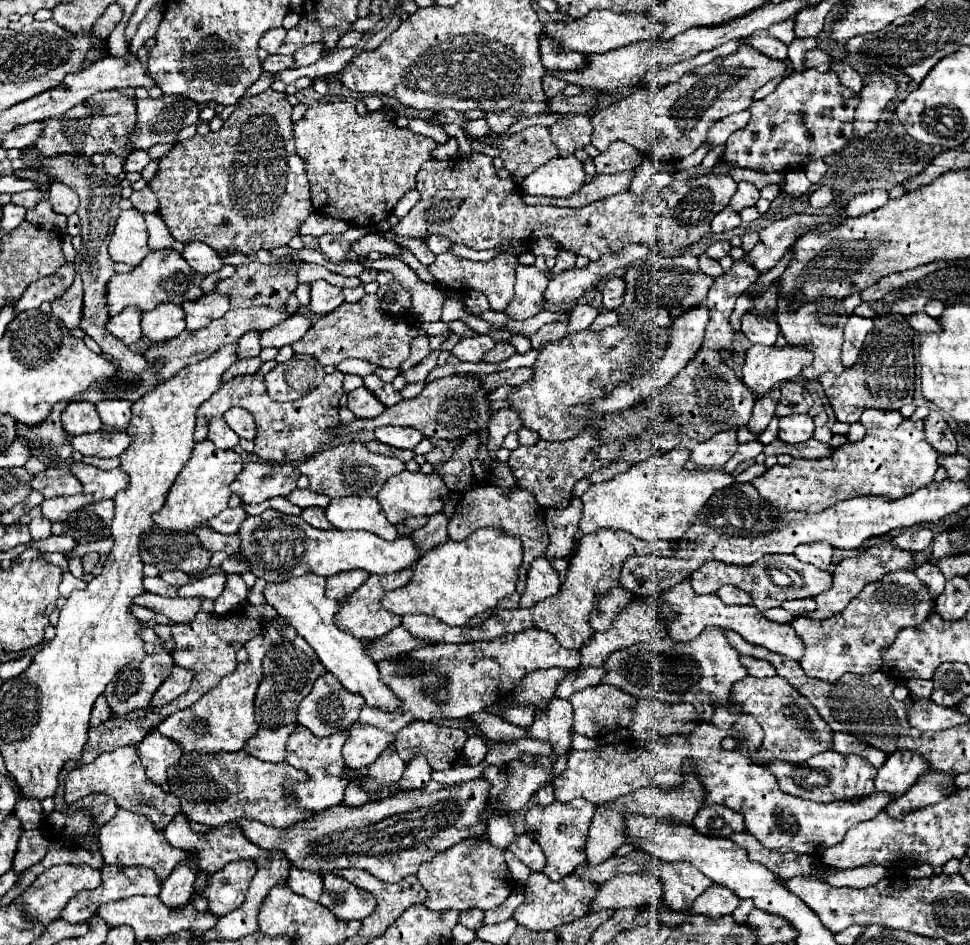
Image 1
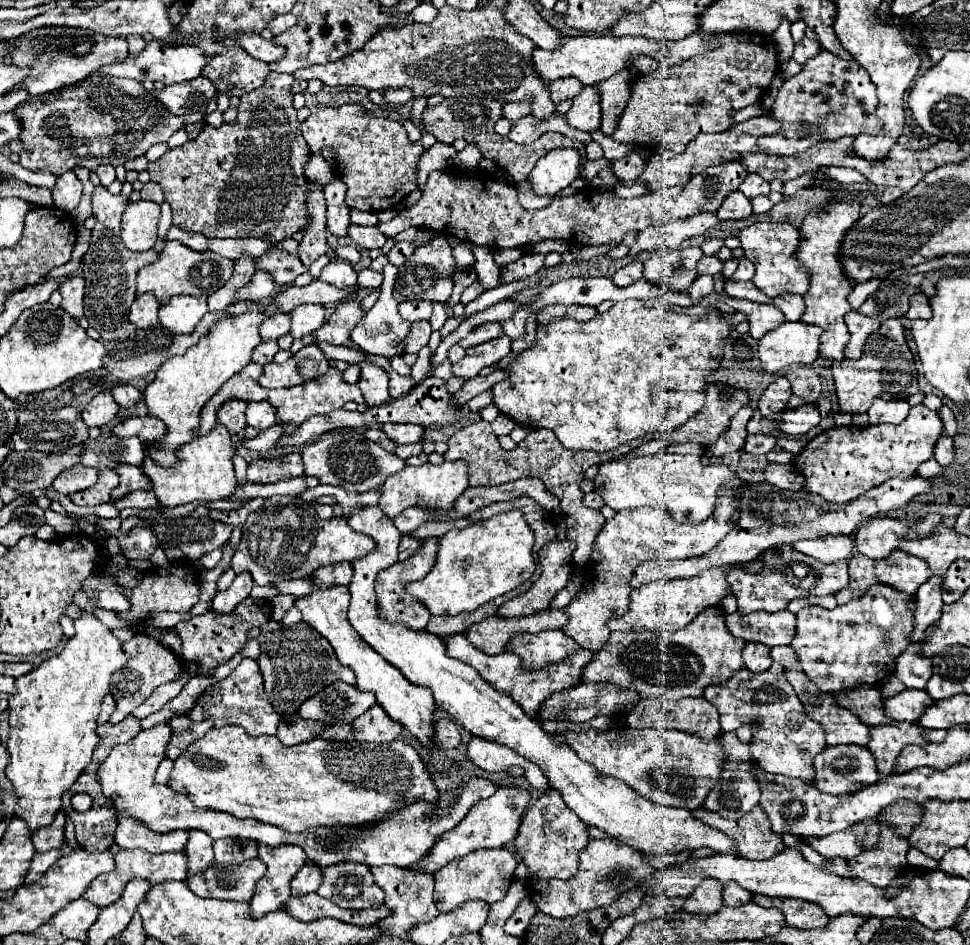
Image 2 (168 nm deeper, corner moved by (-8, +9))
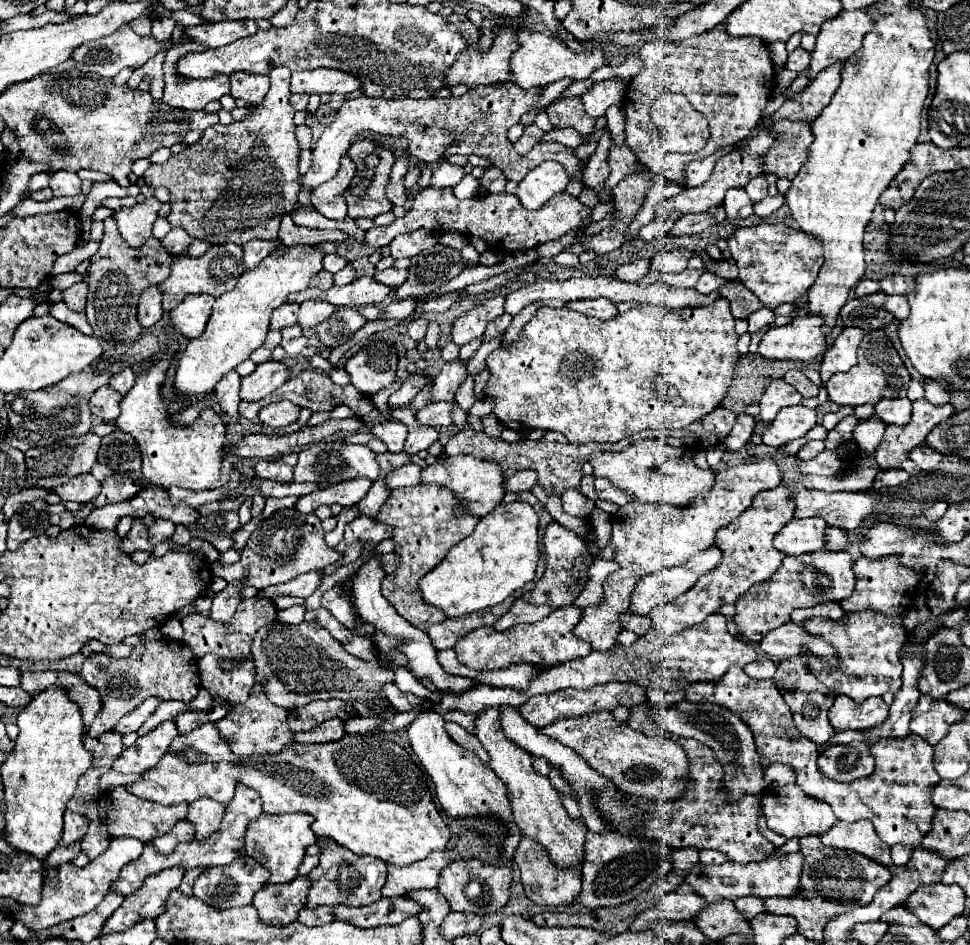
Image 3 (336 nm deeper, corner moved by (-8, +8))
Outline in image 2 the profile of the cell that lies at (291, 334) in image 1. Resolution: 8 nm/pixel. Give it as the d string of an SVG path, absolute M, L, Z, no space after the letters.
M298 306L290 312L290 336L302 338L304 334L312 334L318 326L324 324L324 306Z

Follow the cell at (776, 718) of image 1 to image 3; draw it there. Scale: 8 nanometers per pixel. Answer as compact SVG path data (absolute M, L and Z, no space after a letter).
M733 666L718 682L723 685L690 685L686 689L686 699L706 699L736 713L750 727L760 757L766 757L772 763L792 765L796 771L796 783L802 787L802 791L806 791L806 795L814 799L826 801L838 819L850 823L858 819L868 819L872 821L876 835L886 845L902 843L910 849L920 847L920 841L930 831L936 813L936 807L932 803L932 789L942 781L932 765L932 745L928 745L918 735L908 735L906 739L872 741L870 751L876 757L874 773L866 779L856 779L854 783L834 783L832 779L826 779L822 771L818 771L818 747L796 729L792 713L772 680L753 680L741 667Z

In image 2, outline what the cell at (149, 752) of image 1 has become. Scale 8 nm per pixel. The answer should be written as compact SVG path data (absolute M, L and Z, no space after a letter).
M176 716L168 724L172 730L172 736L170 736L170 742L166 748L166 758L172 758L172 760L176 760L186 750L186 746L190 746L194 740L202 738L214 726L210 720L192 722L186 716Z

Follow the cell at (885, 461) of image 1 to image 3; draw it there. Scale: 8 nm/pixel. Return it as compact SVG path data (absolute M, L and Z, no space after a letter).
M928 399L914 401L912 421L904 427L888 425L882 443L876 449L876 461L882 467L882 471L892 469L894 465L908 459L908 453L922 445L926 435L936 427L942 419L948 419L954 413L954 407L950 403L944 405L932 405Z

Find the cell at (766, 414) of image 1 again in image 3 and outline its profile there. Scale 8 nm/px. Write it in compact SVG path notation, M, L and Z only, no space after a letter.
M774 379L770 381L770 385L766 387L760 399L760 419L770 423L782 407L798 405L798 403L802 403L802 395L784 379Z

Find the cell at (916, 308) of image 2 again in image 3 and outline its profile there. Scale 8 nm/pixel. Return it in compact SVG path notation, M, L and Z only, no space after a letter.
M890 295L890 297L886 297L884 307L896 319L906 319L908 317L908 303L906 303L906 297L902 297L902 295Z

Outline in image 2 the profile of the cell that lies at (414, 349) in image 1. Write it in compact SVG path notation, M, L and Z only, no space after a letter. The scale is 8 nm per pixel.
M414 322L414 324L412 324L412 330L410 330L408 338L406 338L404 350L406 350L408 354L418 354L418 350L428 344L430 334L432 334L430 322Z

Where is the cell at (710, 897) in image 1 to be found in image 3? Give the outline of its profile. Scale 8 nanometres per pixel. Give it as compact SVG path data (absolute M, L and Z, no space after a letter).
M740 897L740 899L734 901L734 907L748 921L754 919L756 915L760 915L760 913L766 913L766 905L758 897Z

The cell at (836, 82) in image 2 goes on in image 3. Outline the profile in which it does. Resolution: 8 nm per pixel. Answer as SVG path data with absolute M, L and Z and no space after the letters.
M854 9L854 11L842 11L838 17L826 21L820 29L816 49L810 53L810 75L816 77L822 69L836 61L848 61L860 47L866 33L874 29L874 19L868 15L866 9Z

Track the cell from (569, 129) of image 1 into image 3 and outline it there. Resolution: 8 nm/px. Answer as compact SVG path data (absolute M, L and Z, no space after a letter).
M608 79L602 83L596 83L584 97L582 103L586 107L586 113L590 117L600 117L606 113L606 109L610 105L622 103L622 99L626 97L628 91L628 83L622 79Z

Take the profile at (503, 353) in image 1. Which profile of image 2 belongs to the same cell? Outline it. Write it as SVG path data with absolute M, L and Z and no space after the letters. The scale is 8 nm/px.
M500 336L500 338L484 342L480 346L472 346L466 350L466 356L452 366L452 370L460 378L472 378L484 366L492 366L492 364L500 362L504 356L508 356L512 352L510 344L512 344L510 338Z

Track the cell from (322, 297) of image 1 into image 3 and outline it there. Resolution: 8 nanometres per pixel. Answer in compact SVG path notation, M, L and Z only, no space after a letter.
M348 265L346 269L342 269L342 271L338 271L338 273L334 275L334 283L336 283L336 285L348 285L348 283L352 283L354 279L356 279L356 271L354 271L352 265Z

